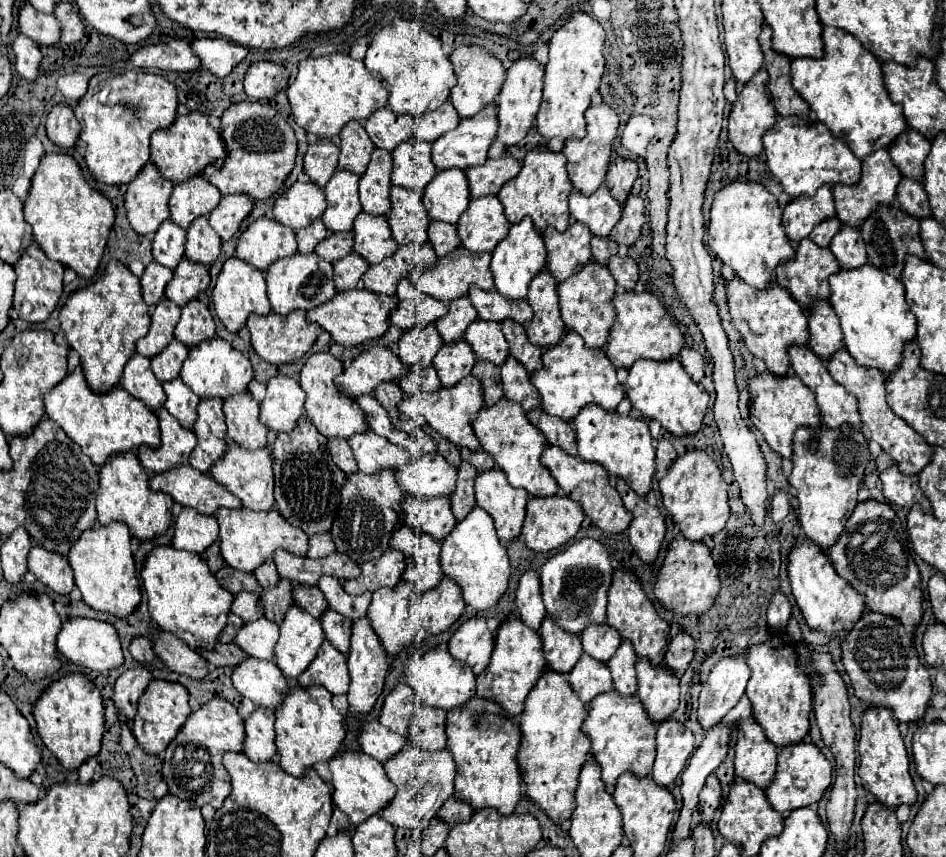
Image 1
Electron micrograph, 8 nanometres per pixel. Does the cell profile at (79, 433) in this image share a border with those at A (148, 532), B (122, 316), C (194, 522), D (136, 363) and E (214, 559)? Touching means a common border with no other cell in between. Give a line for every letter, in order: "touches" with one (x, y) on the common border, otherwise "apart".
A: touches (118, 452)
B: touches (91, 387)
C: apart
D: touches (136, 398)
E: apart

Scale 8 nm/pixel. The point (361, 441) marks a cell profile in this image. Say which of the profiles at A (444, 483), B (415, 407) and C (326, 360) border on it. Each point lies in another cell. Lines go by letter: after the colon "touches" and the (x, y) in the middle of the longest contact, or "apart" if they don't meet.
A: touches (404, 465)
B: apart
C: touches (357, 433)

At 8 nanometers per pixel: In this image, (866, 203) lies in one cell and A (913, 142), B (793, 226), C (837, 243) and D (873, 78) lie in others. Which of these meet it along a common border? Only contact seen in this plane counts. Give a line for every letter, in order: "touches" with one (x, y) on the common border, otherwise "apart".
A: touches (894, 162)
B: touches (833, 200)
C: touches (850, 225)
D: touches (873, 151)

